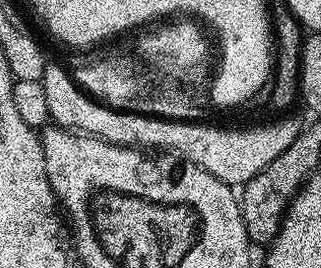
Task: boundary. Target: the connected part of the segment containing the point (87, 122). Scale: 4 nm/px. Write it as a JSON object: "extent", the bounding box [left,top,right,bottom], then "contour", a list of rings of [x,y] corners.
{"extent":[41,61,303,188],"contour":[[[53,61],[46,62],[45,72],[41,78],[43,93],[47,93],[47,109],[49,118],[56,126],[65,127],[69,131],[75,131],[82,135],[94,135],[97,139],[102,139],[108,143],[114,143],[120,147],[135,147],[138,149],[153,149],[149,147],[162,147],[160,150],[165,153],[180,153],[188,162],[197,163],[207,173],[219,177],[219,181],[229,184],[230,187],[240,188],[255,173],[263,173],[279,153],[284,153],[291,141],[299,137],[303,130],[303,123],[300,123],[293,115],[285,115],[282,119],[273,119],[270,123],[261,123],[258,127],[212,127],[206,121],[182,121],[179,119],[157,118],[153,115],[140,115],[137,119],[126,116],[122,113],[117,115],[111,113],[107,106],[98,102],[93,96],[88,95],[78,87],[74,76],[68,71],[65,72],[59,64]]]}

